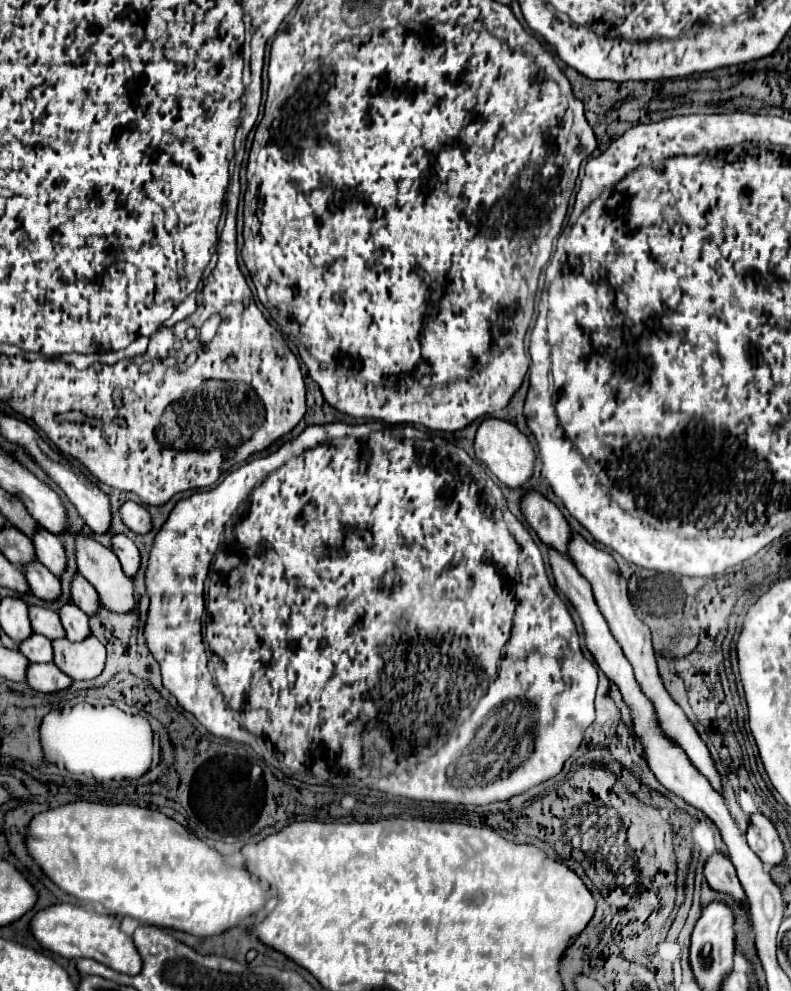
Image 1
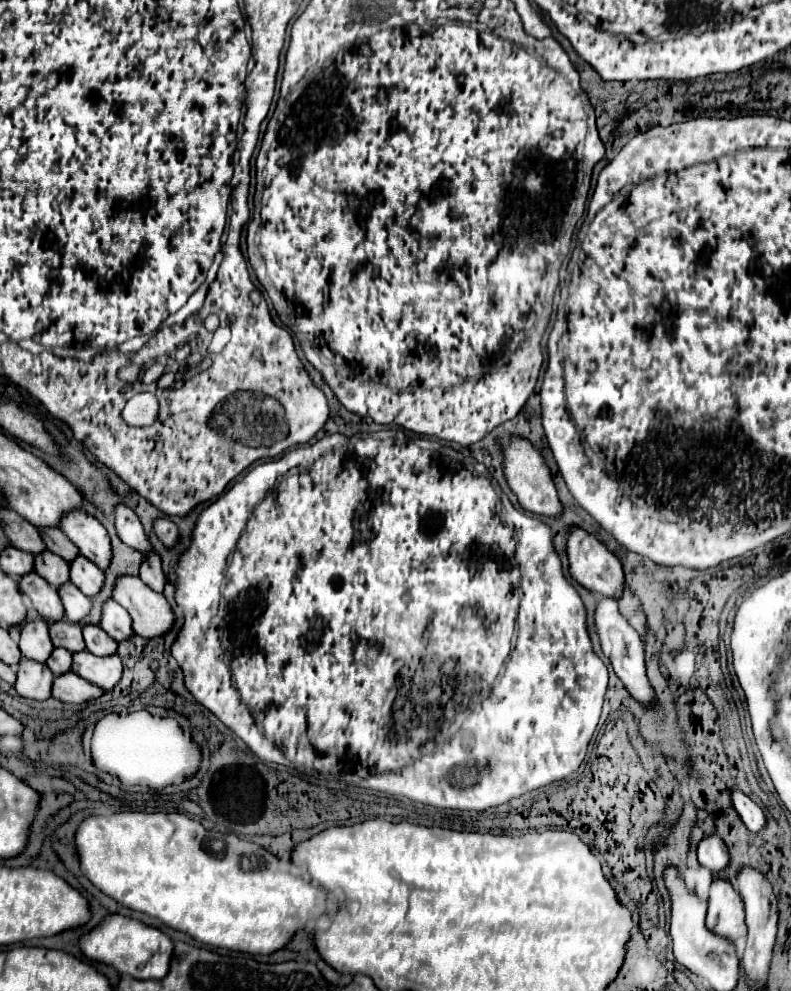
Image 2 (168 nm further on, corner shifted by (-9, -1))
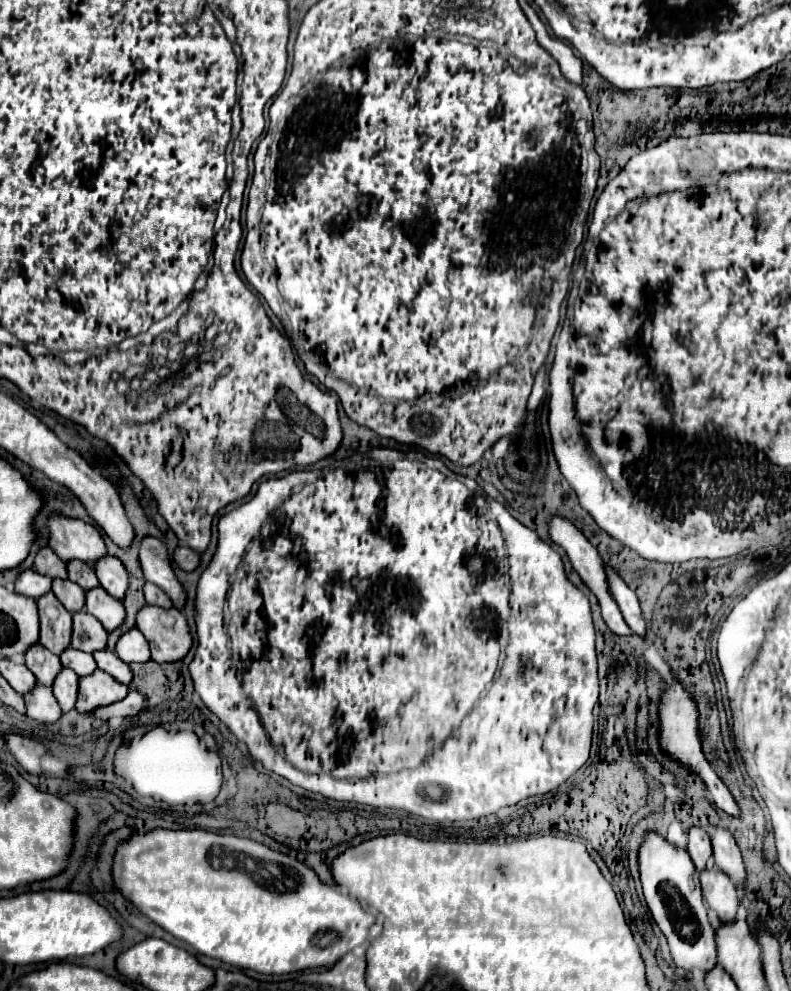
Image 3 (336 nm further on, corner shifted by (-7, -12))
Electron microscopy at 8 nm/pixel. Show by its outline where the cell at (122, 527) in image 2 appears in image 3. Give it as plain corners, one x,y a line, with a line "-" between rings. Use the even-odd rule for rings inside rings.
153,536
141,538
139,562
141,562
143,578
157,584
161,590
165,590
169,594
169,598
173,600
173,604
181,610
183,602
185,602
185,592
173,574
171,560
169,560
169,554
167,554
163,542

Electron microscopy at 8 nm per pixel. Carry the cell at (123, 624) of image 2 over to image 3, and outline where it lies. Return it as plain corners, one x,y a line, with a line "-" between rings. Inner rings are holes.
139,628
127,630
115,644
115,652
121,660
129,662
145,662
151,660
149,654
149,644
145,644
145,636
141,634

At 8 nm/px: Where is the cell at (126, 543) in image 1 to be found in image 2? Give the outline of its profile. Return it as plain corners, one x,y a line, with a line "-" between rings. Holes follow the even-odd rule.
149,555
143,565
141,565
141,573
139,577
157,593
163,593
163,587
165,587
165,575
163,575
163,569
161,569
161,559
159,555

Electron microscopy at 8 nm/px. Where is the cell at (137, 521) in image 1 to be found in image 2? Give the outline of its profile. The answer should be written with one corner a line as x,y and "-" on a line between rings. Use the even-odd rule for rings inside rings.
157,519
155,525
153,525
153,529
155,529
157,537
163,541
165,547
171,549
171,547
177,545
177,541
179,541
179,527
173,521
169,521
169,519

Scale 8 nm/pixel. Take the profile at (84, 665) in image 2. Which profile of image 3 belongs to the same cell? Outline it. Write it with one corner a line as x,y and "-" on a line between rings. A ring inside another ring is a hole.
95,670
93,674
79,678
79,694
77,694
77,712
85,714
97,706
119,702
129,694
129,686
115,680
111,674
103,670

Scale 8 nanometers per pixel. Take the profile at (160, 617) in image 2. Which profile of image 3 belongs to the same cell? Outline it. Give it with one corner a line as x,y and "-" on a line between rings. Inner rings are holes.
145,604
139,608
135,624
149,642
151,658
155,662
181,660
193,644
187,620
177,608
165,610

